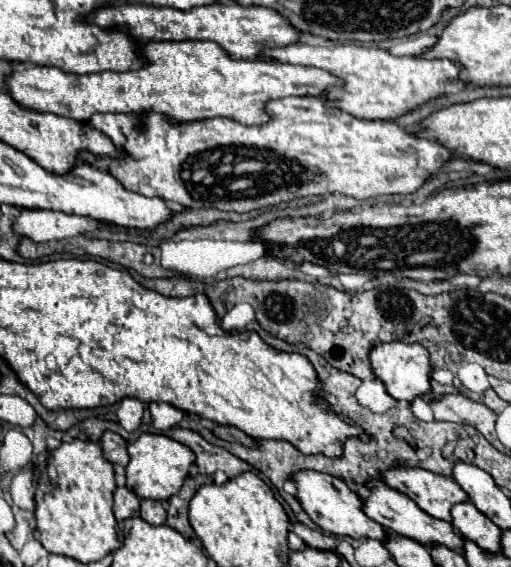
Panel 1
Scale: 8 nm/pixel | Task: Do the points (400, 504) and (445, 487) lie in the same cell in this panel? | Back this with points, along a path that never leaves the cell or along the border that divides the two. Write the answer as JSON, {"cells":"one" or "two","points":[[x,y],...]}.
{"cells":"two","points":[[382,481],[389,488],[394,488],[411,498],[429,516],[452,523]]}

